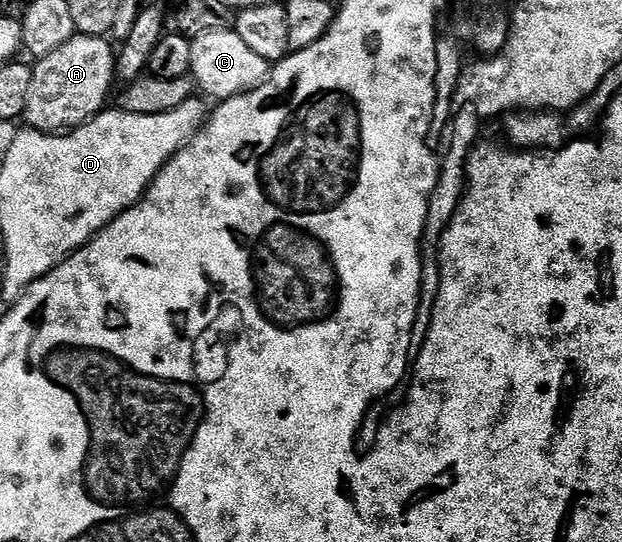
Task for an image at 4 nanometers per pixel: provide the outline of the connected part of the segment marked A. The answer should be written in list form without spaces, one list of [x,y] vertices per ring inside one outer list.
[[[75,34],[56,53],[33,64],[32,89],[28,89],[25,122],[35,131],[65,133],[83,127],[107,106],[110,86],[115,86],[115,48],[109,38],[101,35]]]

